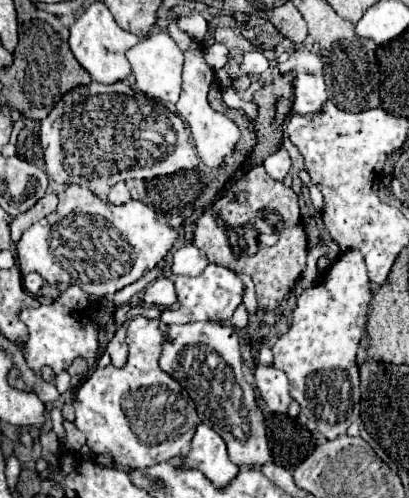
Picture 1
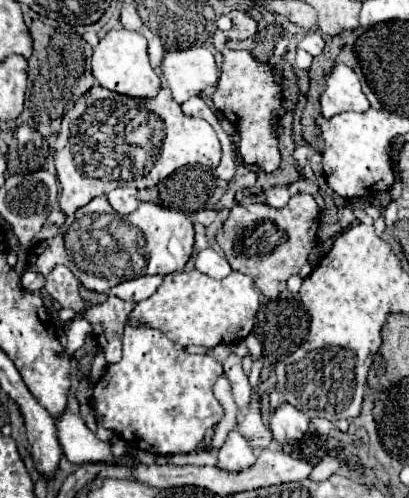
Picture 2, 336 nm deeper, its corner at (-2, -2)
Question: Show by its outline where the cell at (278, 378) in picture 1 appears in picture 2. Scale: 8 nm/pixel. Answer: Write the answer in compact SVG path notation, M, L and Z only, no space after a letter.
M288 402L278 406L278 410L270 416L270 432L278 444L296 444L306 434L308 424L308 416Z

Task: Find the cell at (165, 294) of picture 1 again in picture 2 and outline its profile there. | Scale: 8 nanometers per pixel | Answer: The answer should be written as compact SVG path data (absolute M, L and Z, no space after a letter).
M140 276L128 282L122 282L114 286L110 292L118 296L120 300L130 300L130 302L140 302L156 292L156 286L160 286L162 276Z

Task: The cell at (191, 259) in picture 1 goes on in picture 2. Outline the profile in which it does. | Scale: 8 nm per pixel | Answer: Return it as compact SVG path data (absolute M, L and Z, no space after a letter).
M206 248L196 256L196 270L208 274L210 278L226 278L232 272L228 260L212 248Z

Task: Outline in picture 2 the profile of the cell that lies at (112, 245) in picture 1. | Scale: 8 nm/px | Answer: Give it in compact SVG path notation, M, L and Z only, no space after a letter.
M100 196L90 200L80 210L76 210L74 216L68 216L56 238L38 242L30 250L28 262L30 262L30 270L36 270L40 274L50 274L54 266L64 264L74 272L74 276L80 280L84 288L92 292L108 292L112 286L138 276L146 276L146 274L164 276L164 274L182 272L192 254L192 248L194 248L194 226L186 214L170 210L170 208L162 208L150 202L142 202L136 212L122 216L108 204L104 196Z

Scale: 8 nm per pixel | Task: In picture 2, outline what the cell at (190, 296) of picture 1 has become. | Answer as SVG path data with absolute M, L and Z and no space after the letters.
M198 270L178 272L164 276L158 290L138 302L128 314L130 326L148 326L164 332L172 342L180 346L206 346L238 344L254 328L254 318L260 308L260 292L252 278L240 272L232 272L224 280L214 280Z

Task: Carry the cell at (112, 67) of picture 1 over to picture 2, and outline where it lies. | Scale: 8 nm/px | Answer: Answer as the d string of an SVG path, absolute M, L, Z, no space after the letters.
M126 28L110 30L94 48L92 74L100 82L100 86L132 98L154 98L160 90L160 78L148 60L146 38Z

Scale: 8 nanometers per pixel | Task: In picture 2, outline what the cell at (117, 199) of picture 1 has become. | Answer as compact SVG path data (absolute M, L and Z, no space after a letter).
M116 188L108 194L108 202L118 214L130 214L140 204L136 198L136 188Z

